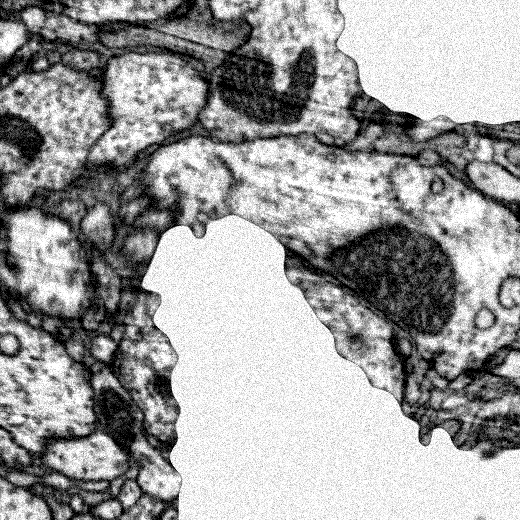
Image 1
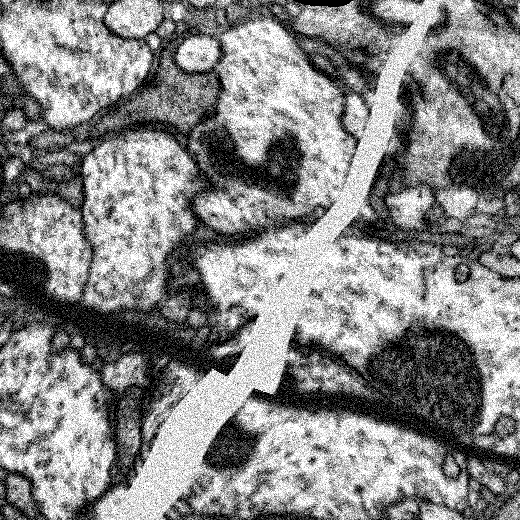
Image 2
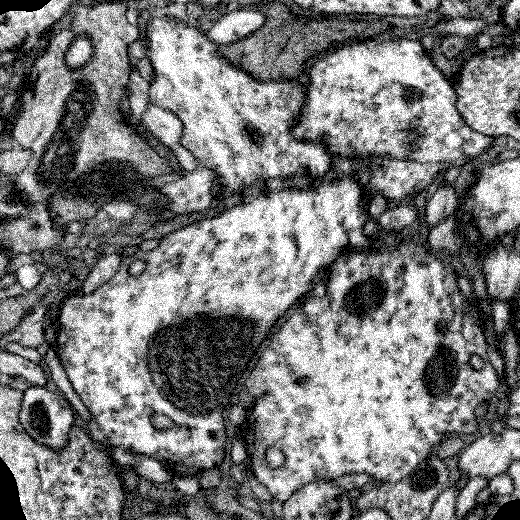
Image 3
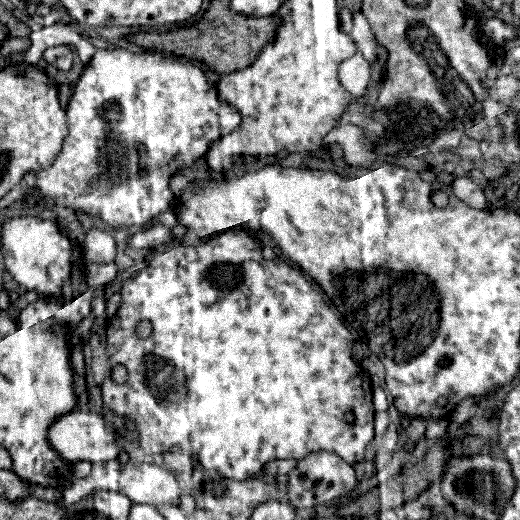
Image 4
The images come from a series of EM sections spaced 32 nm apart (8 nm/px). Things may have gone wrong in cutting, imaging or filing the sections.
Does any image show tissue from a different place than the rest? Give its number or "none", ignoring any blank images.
none

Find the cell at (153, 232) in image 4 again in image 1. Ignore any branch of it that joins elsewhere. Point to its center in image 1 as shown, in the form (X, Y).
(142, 246)

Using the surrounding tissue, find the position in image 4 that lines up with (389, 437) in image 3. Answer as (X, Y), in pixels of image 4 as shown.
(236, 432)

